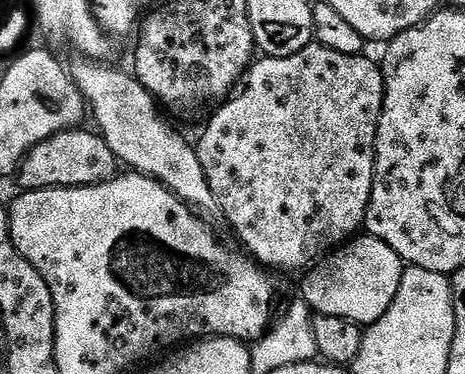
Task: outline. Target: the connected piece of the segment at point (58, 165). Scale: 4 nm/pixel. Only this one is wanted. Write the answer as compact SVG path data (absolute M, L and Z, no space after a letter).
M86 127L77 129L65 129L63 133L54 133L52 139L38 141L36 147L32 147L30 152L22 159L21 165L17 166L16 178L22 184L23 190L31 189L75 189L76 187L88 187L89 185L99 185L102 181L112 179L120 169L118 156L108 147L108 143L102 138L102 134L97 131L89 133Z

